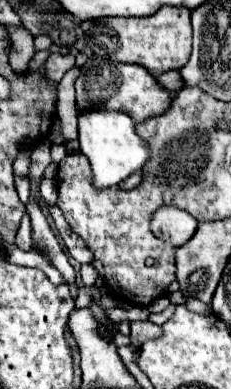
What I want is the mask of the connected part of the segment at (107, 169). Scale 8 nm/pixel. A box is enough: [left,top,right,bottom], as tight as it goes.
[79,109,149,189]

